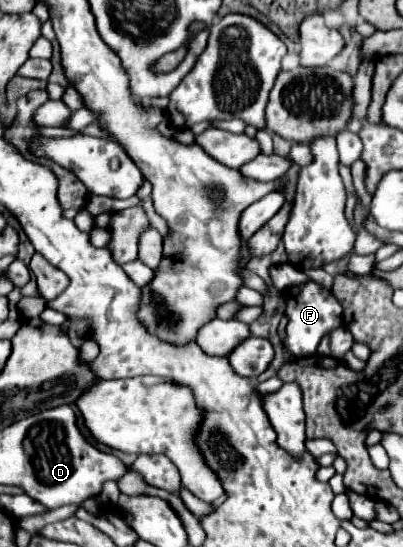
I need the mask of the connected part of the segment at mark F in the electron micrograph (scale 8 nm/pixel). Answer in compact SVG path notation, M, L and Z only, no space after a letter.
M313 281L287 289L285 299L287 299L287 317L289 317L289 323L285 327L285 347L293 357L315 355L323 335L329 335L333 329L343 325L339 301L333 297L333 293L329 289L325 289Z

